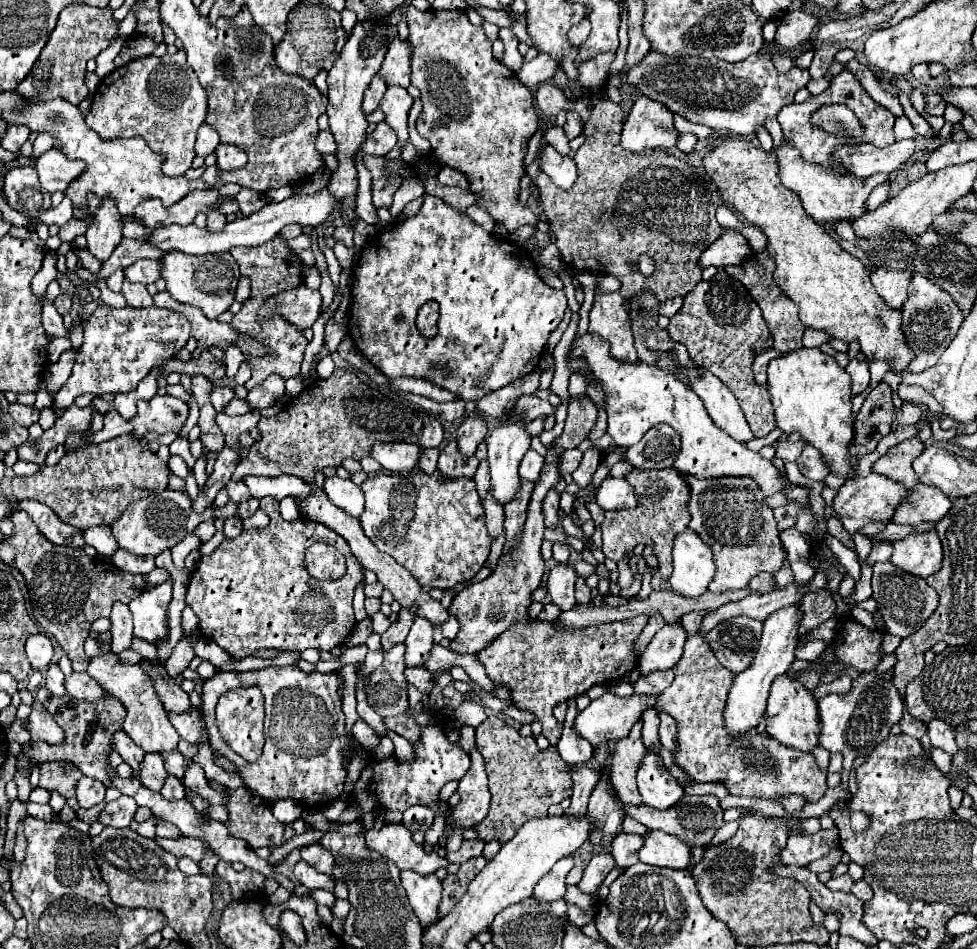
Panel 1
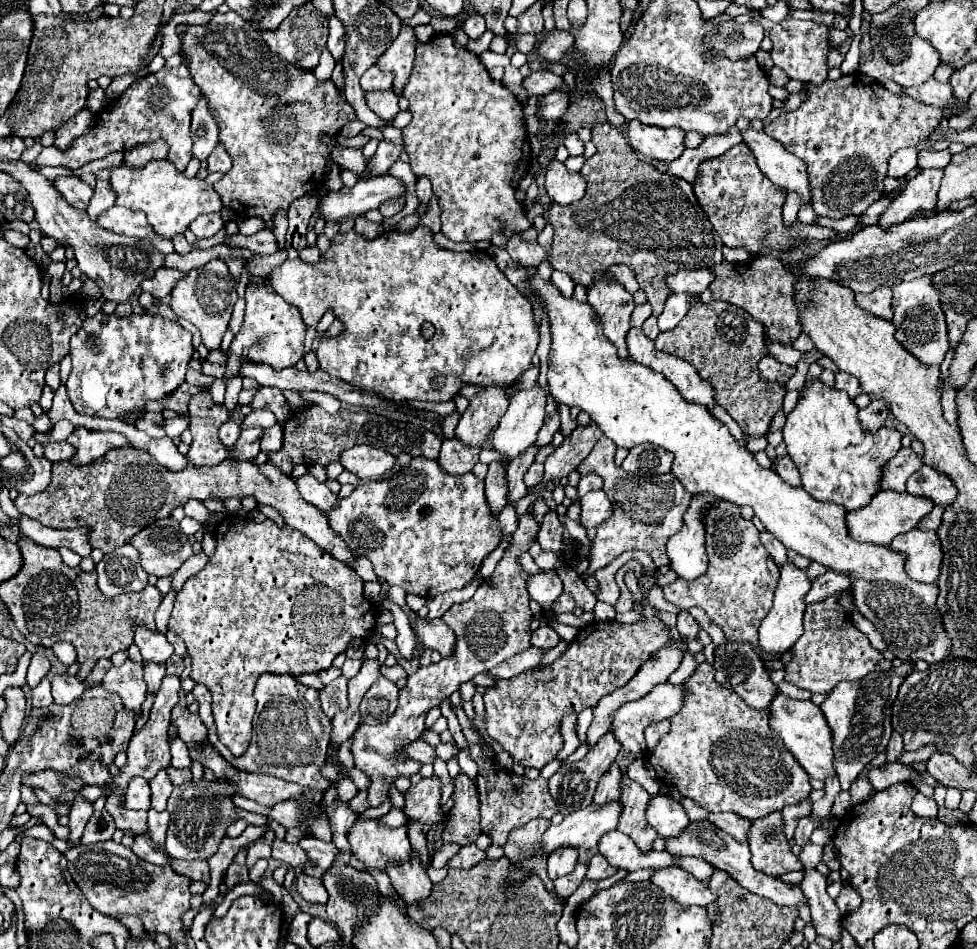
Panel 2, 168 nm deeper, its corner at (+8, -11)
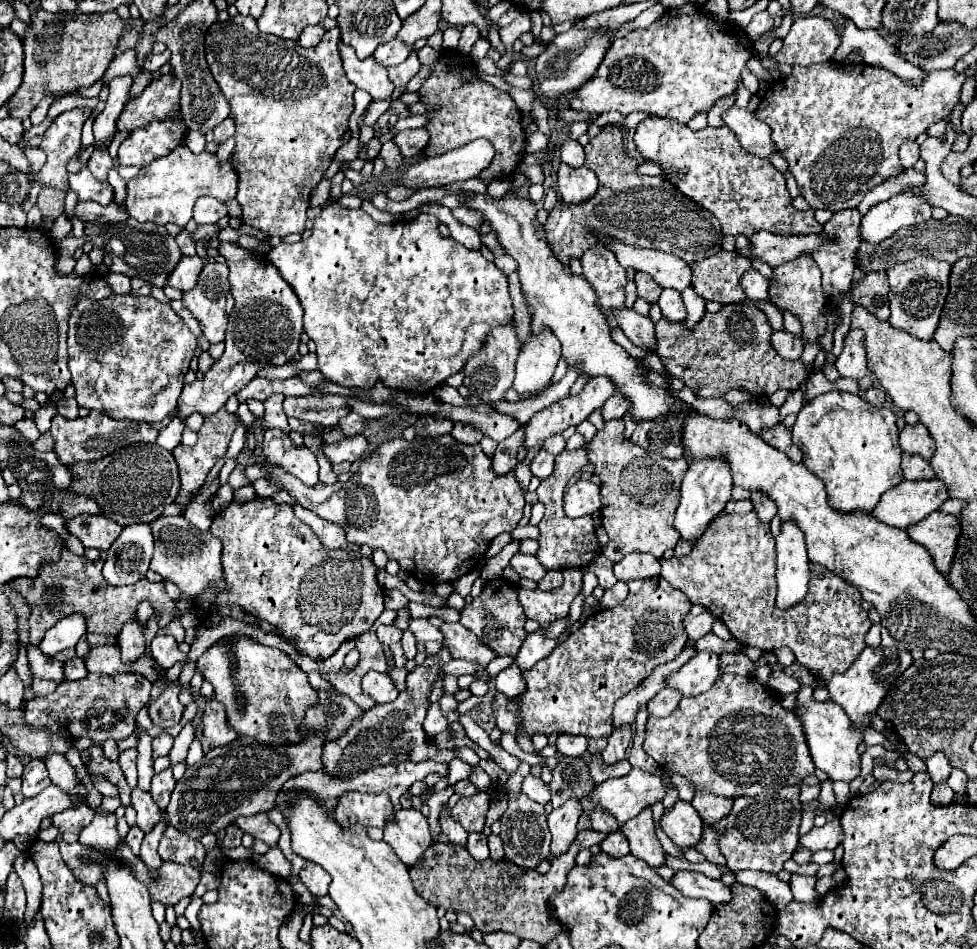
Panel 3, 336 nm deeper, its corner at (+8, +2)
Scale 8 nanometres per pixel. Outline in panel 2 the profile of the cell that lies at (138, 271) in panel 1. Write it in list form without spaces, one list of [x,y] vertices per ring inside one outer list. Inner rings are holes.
[[[158,268],[158,270],[154,272],[154,276],[146,278],[146,280],[140,284],[140,290],[142,290],[142,292],[150,292],[150,294],[162,298],[162,296],[168,296],[168,294],[172,292],[174,284],[176,284],[182,276],[184,276],[184,274],[178,272],[178,270]]]

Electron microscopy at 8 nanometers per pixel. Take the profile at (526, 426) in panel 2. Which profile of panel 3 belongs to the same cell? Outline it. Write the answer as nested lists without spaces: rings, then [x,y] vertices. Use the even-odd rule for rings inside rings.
[[[548,329],[540,335],[530,333],[516,359],[514,389],[518,393],[532,393],[548,387],[560,355],[560,341],[556,341]]]

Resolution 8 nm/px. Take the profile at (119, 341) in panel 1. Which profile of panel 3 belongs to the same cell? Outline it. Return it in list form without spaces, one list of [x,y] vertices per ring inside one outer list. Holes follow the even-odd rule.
[[[80,295],[68,323],[70,373],[80,407],[150,423],[162,421],[176,409],[196,337],[168,303],[138,295],[114,295],[102,301]]]

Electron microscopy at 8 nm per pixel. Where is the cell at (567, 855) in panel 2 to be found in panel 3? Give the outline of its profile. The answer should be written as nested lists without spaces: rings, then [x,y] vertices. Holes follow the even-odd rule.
[[[568,799],[560,809],[548,815],[548,827],[552,833],[552,855],[562,855],[568,851],[576,837],[576,823],[580,817],[580,799]]]

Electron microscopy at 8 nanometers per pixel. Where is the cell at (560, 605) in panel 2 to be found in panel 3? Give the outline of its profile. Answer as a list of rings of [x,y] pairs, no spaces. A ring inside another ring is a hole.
[[[550,571],[550,573],[546,573],[542,579],[540,579],[540,583],[538,583],[538,587],[542,589],[542,591],[554,591],[554,589],[558,589],[562,585],[562,571]]]

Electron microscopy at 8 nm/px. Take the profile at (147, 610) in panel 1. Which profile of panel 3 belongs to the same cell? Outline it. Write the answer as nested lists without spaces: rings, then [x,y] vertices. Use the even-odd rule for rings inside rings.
[[[158,635],[156,639],[152,639],[150,651],[152,651],[152,657],[156,659],[156,663],[160,663],[166,669],[176,663],[186,663],[186,659],[188,659],[188,655],[178,649],[178,641],[170,639],[170,637]]]

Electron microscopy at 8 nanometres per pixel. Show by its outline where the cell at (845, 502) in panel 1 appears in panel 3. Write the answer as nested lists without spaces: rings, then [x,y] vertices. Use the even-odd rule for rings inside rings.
[[[902,481],[898,487],[882,495],[880,503],[874,507],[872,515],[892,527],[906,529],[930,513],[938,511],[948,499],[948,489],[944,481]]]

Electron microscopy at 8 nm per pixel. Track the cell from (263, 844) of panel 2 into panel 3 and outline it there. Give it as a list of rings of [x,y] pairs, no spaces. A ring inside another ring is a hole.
[[[272,847],[266,855],[254,857],[254,863],[270,873],[274,873],[276,877],[282,877],[286,881],[290,881],[292,877],[292,865],[288,859],[284,859],[284,853],[278,847]]]

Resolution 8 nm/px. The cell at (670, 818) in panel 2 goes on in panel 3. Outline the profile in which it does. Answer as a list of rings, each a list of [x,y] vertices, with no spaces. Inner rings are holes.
[[[678,801],[672,809],[668,809],[662,815],[660,825],[664,833],[674,841],[674,845],[680,849],[688,849],[700,843],[702,819],[696,813],[696,809],[686,801]]]

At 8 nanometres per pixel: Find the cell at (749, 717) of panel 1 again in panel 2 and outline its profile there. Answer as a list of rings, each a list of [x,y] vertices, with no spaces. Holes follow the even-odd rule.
[[[784,564],[780,568],[780,582],[778,588],[774,592],[774,606],[772,610],[766,614],[766,618],[760,624],[760,650],[762,654],[774,654],[774,660],[780,660],[784,652],[788,652],[796,640],[802,636],[802,618],[804,616],[804,594],[810,590],[810,580],[806,578],[804,570],[796,568],[794,564]]]

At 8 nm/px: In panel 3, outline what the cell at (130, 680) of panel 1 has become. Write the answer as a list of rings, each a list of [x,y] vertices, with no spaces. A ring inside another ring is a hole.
[[[138,619],[128,621],[128,625],[124,625],[124,629],[118,635],[118,645],[122,649],[122,659],[124,661],[130,663],[130,661],[142,657],[144,651],[146,651],[144,623],[140,623]]]

